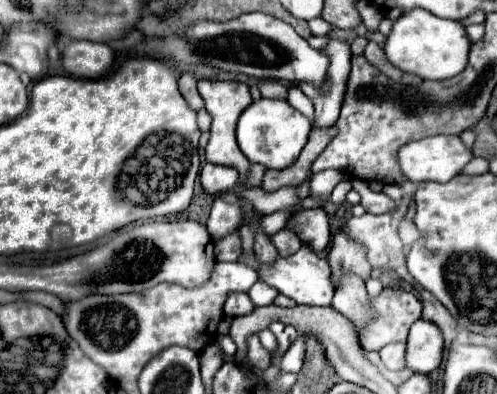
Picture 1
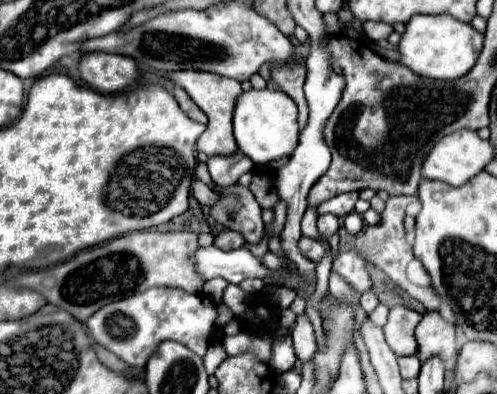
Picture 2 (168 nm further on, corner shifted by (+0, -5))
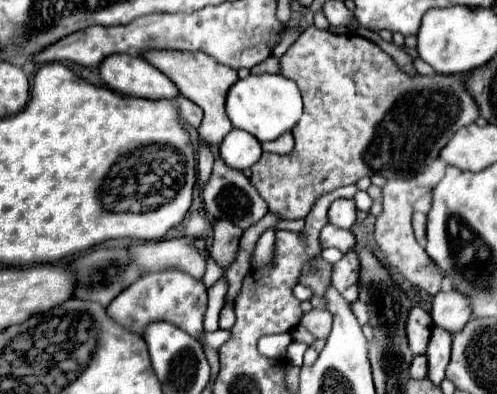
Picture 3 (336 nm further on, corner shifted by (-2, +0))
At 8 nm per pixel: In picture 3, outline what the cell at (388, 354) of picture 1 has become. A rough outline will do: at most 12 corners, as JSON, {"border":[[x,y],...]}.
{"border":[[414,356],[410,364],[412,378],[426,378],[426,358]]}

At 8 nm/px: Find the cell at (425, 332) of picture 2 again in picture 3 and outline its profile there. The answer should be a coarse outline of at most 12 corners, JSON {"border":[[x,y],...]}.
{"border":[[456,290],[438,292],[430,310],[434,326],[452,334],[472,308]]}

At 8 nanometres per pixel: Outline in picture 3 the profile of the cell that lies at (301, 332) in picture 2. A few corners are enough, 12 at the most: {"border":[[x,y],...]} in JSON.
{"border":[[312,308],[300,320],[310,334],[324,340],[332,326],[328,310]]}

